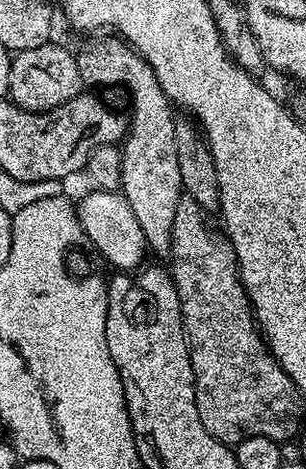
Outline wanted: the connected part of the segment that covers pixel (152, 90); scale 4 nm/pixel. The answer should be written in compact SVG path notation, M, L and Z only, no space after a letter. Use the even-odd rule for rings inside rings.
M95 35L83 50L78 50L75 62L79 79L84 86L124 85L131 96L131 113L127 122L127 135L121 142L122 194L133 207L133 216L145 235L145 243L152 254L167 259L171 256L173 218L177 203L184 197L181 171L177 168L177 120L173 102L161 91L157 75L149 63L132 45L118 35ZM172 109L172 110L171 110ZM175 113L176 114L175 114Z

